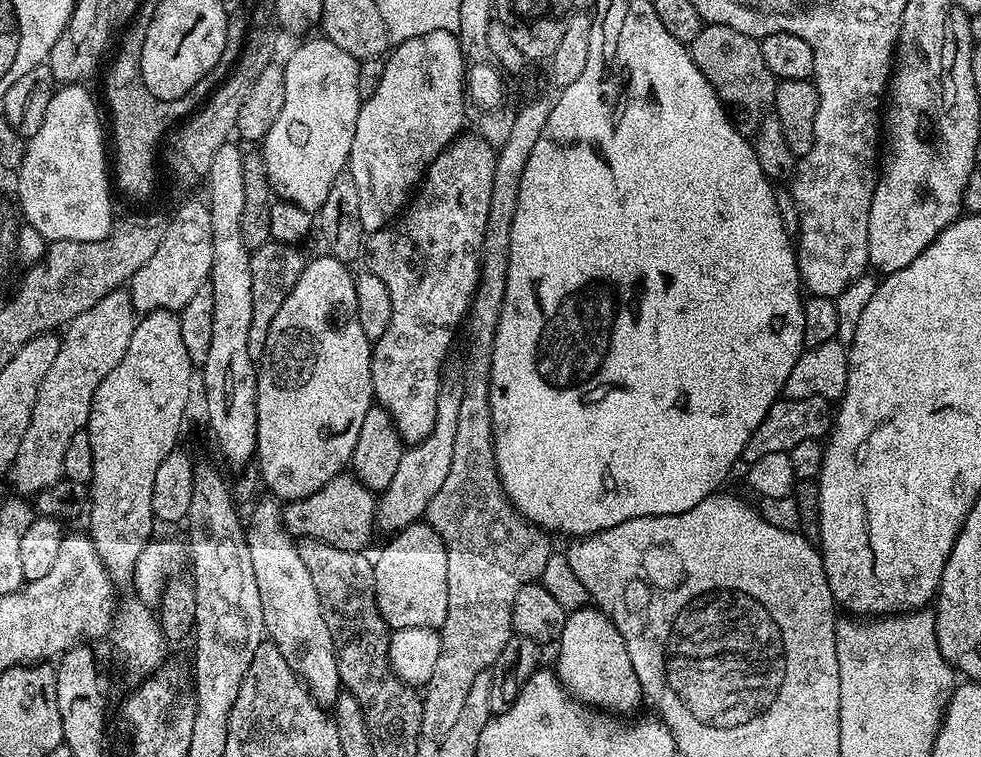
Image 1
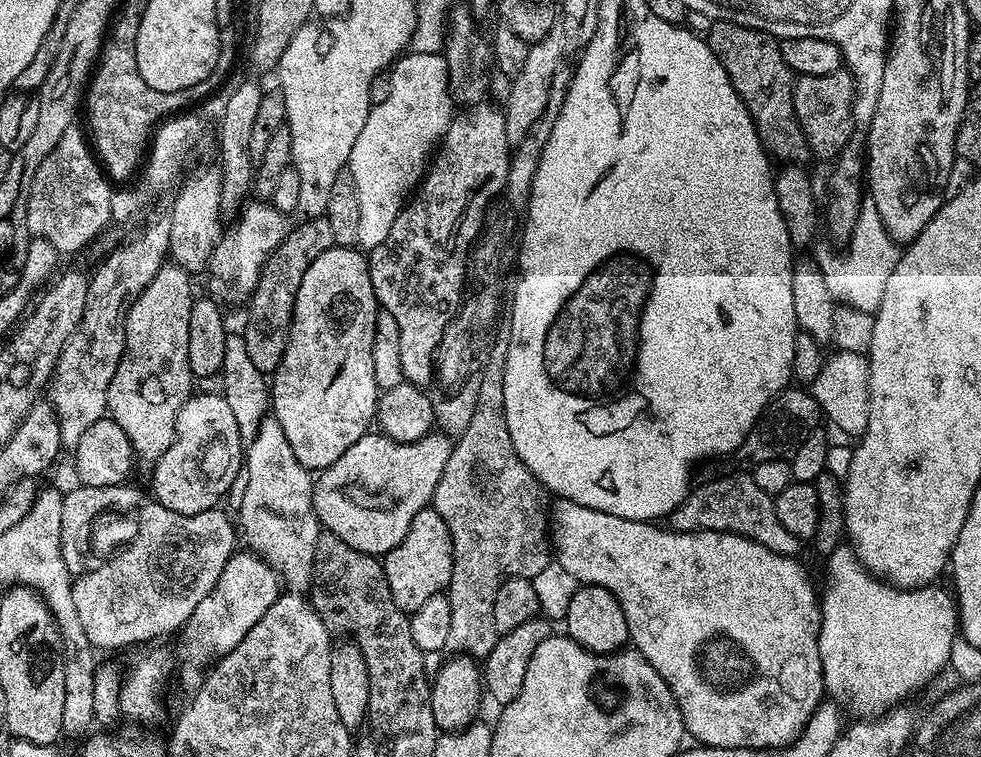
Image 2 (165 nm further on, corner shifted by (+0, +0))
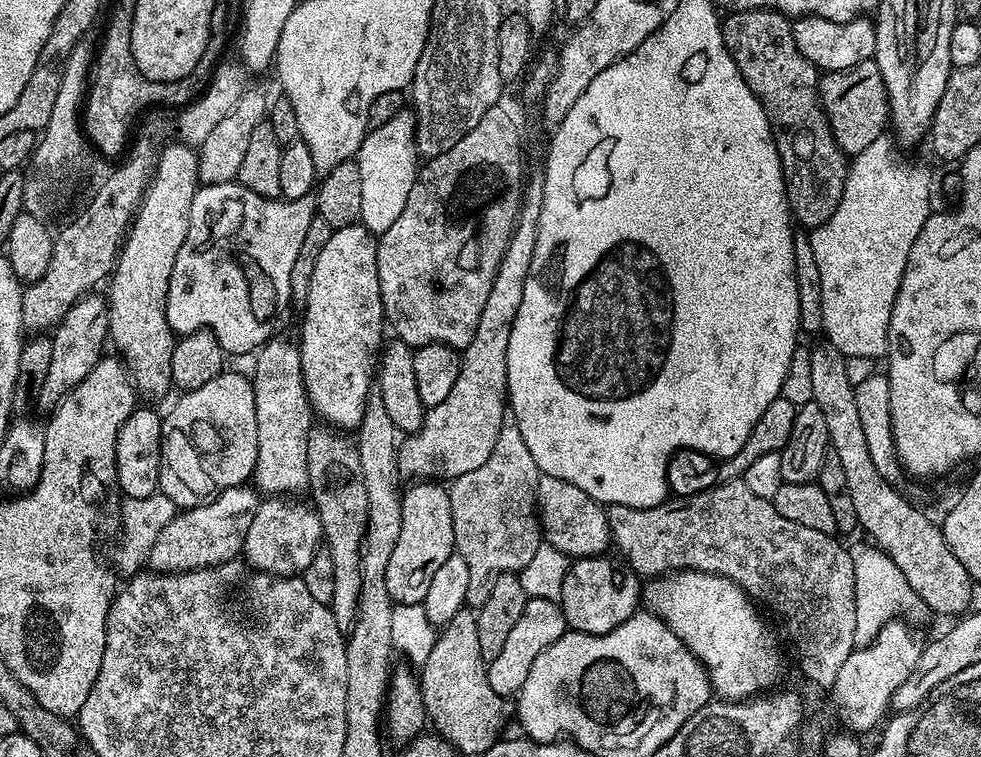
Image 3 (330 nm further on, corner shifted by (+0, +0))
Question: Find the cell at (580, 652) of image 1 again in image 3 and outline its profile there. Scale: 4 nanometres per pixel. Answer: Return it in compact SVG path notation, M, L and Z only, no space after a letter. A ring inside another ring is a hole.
M608 554L581 556L569 563L558 603L571 631L601 636L626 622L641 607L641 577L619 559L610 557Z

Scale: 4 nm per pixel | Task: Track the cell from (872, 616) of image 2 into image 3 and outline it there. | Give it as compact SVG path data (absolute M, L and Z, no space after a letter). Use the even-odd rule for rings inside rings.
M872 542L851 545L854 562L854 590L856 591L856 643L869 644L890 621L903 617L917 606L918 597L902 571L891 558Z

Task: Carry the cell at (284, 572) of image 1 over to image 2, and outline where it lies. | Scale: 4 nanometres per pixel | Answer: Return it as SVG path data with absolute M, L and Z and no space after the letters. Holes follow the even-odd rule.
M266 415L253 440L246 444L242 468L246 473L246 492L238 511L238 532L243 543L245 540L245 545L277 572L285 589L307 589L312 582L314 550L322 531L320 519L312 509L314 476L294 456L275 416Z

